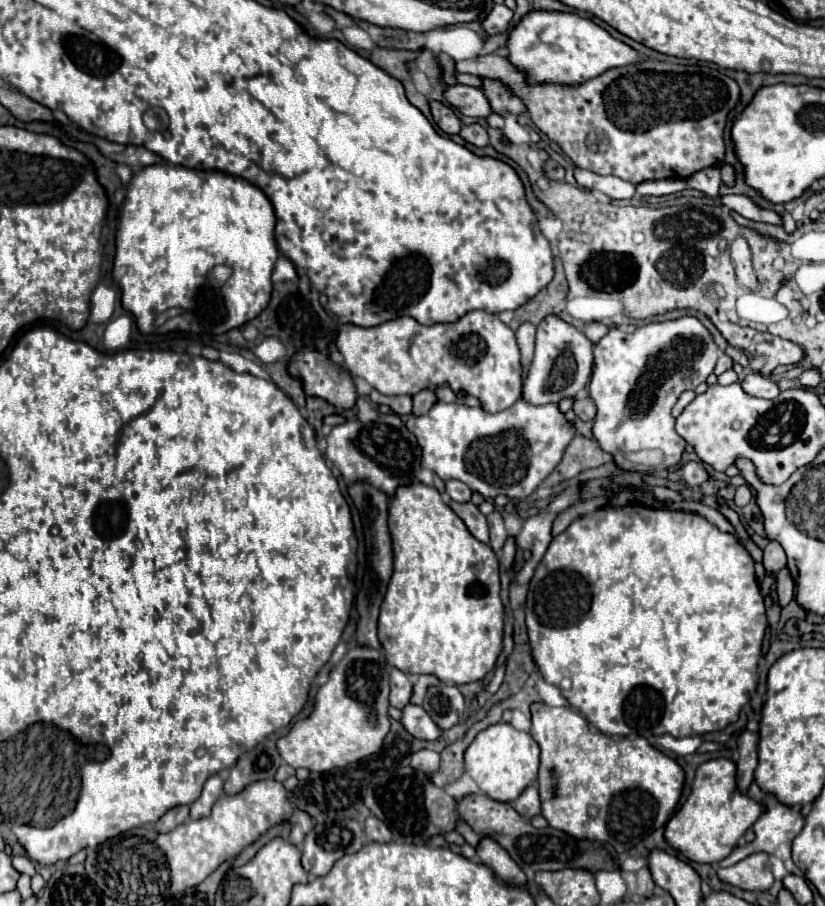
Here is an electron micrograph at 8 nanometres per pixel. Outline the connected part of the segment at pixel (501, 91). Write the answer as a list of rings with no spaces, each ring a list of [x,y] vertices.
[[[485,78],[485,86],[483,92],[487,94],[493,112],[499,112],[501,116],[509,116],[509,114],[519,114],[525,110],[523,102],[511,94],[507,90],[507,86],[503,86],[503,82],[495,82],[495,80],[487,80]]]

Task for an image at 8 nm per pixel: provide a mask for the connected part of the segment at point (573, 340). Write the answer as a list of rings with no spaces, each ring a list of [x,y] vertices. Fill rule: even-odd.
[[[549,314],[537,324],[535,358],[529,368],[529,376],[523,382],[523,398],[535,406],[559,402],[561,398],[573,398],[587,384],[587,378],[591,378],[591,368],[593,342],[573,324]]]

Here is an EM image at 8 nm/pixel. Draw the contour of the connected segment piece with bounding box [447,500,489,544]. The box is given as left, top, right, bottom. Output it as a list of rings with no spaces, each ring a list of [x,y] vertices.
[[[447,502],[449,504],[449,508],[455,512],[455,514],[459,514],[461,516],[461,520],[465,522],[465,526],[469,528],[469,532],[477,538],[477,540],[481,540],[481,542],[489,542],[489,526],[487,526],[487,518],[479,512],[479,508],[473,504],[473,502],[463,502],[463,504],[459,504],[459,502]]]

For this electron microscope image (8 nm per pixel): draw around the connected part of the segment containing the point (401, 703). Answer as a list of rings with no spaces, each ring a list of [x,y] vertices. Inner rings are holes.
[[[393,668],[391,670],[389,704],[395,706],[395,708],[405,708],[409,704],[409,700],[411,700],[411,694],[413,694],[413,680],[405,672]]]

